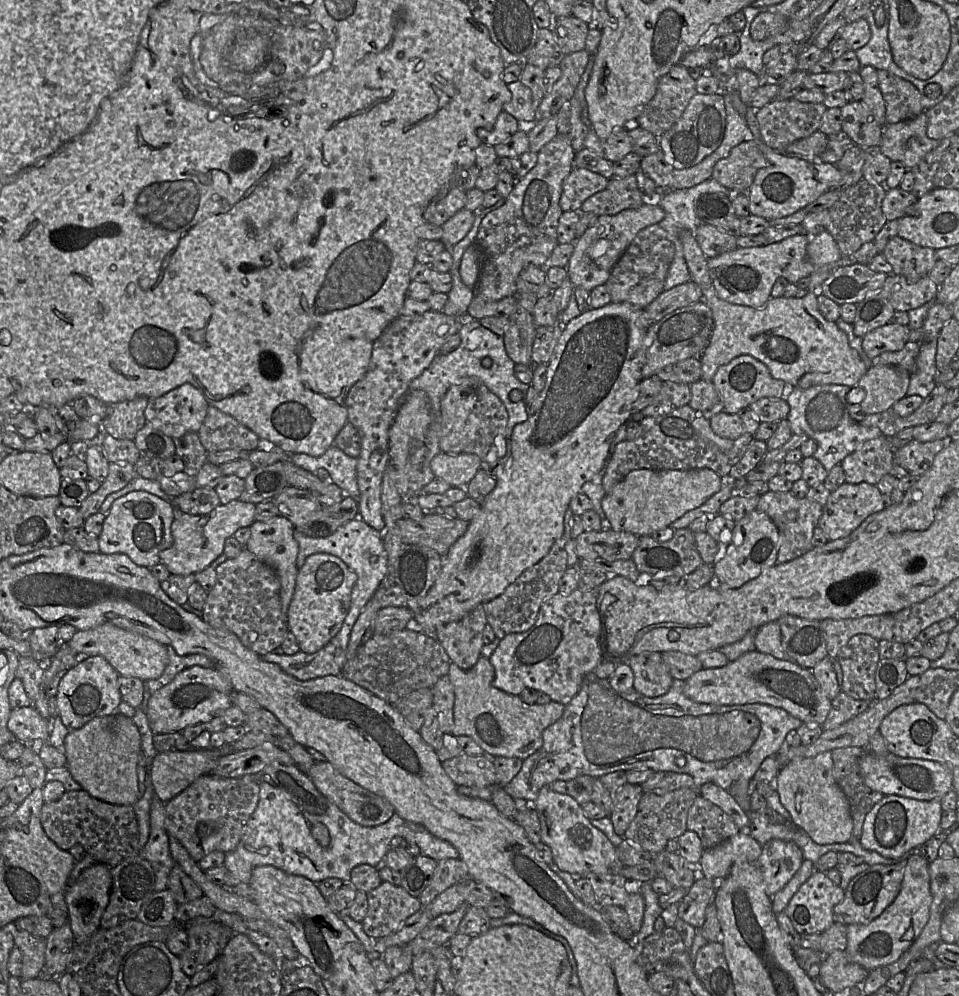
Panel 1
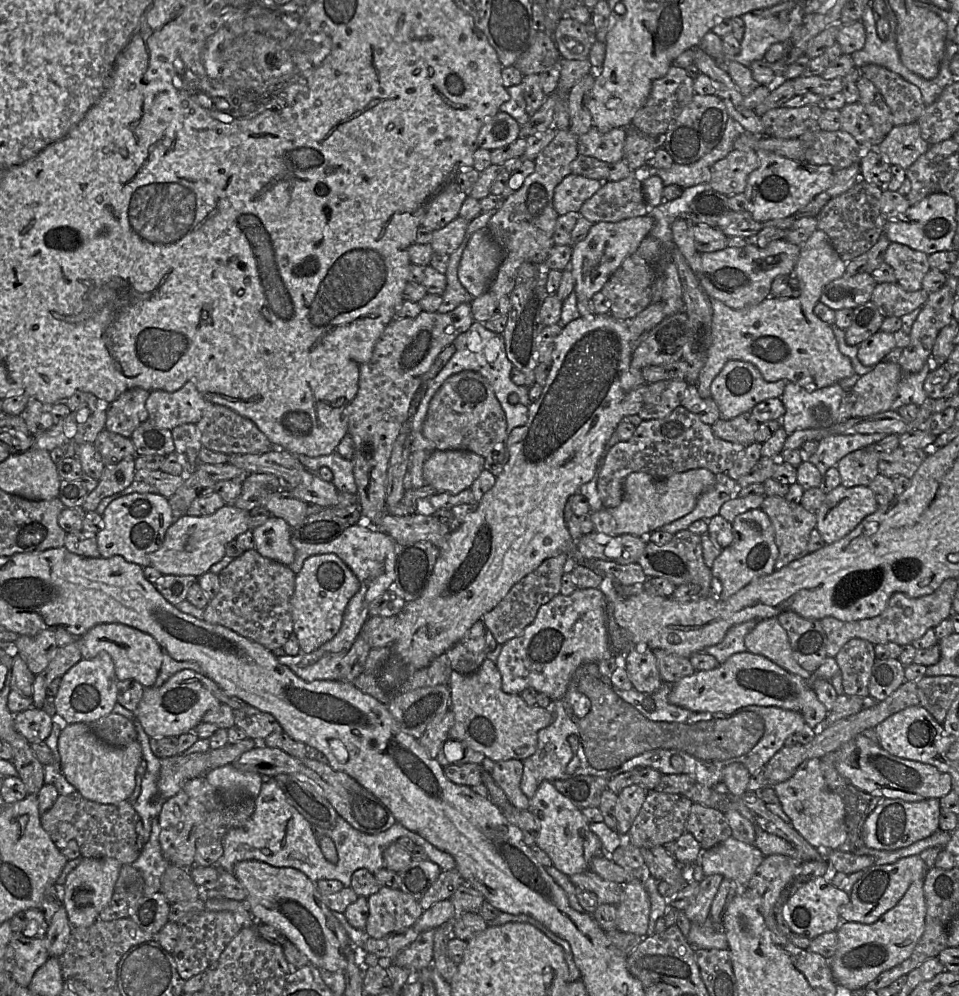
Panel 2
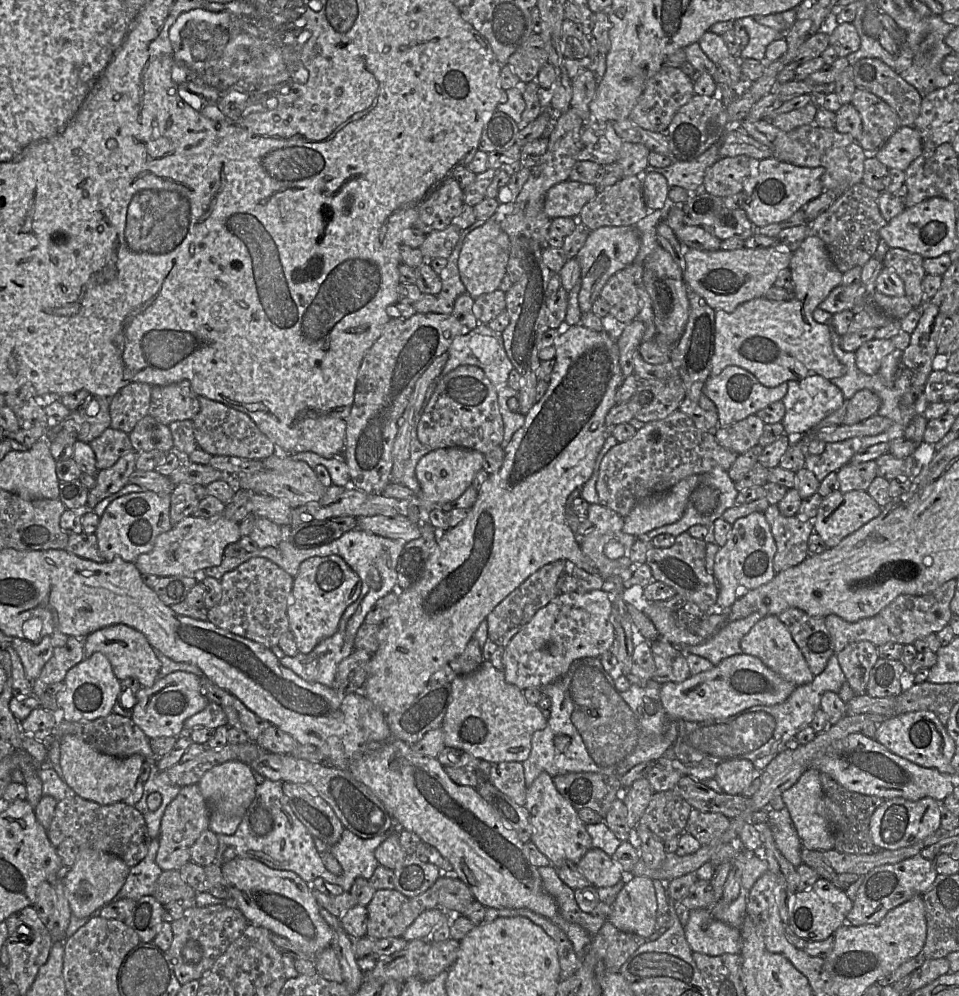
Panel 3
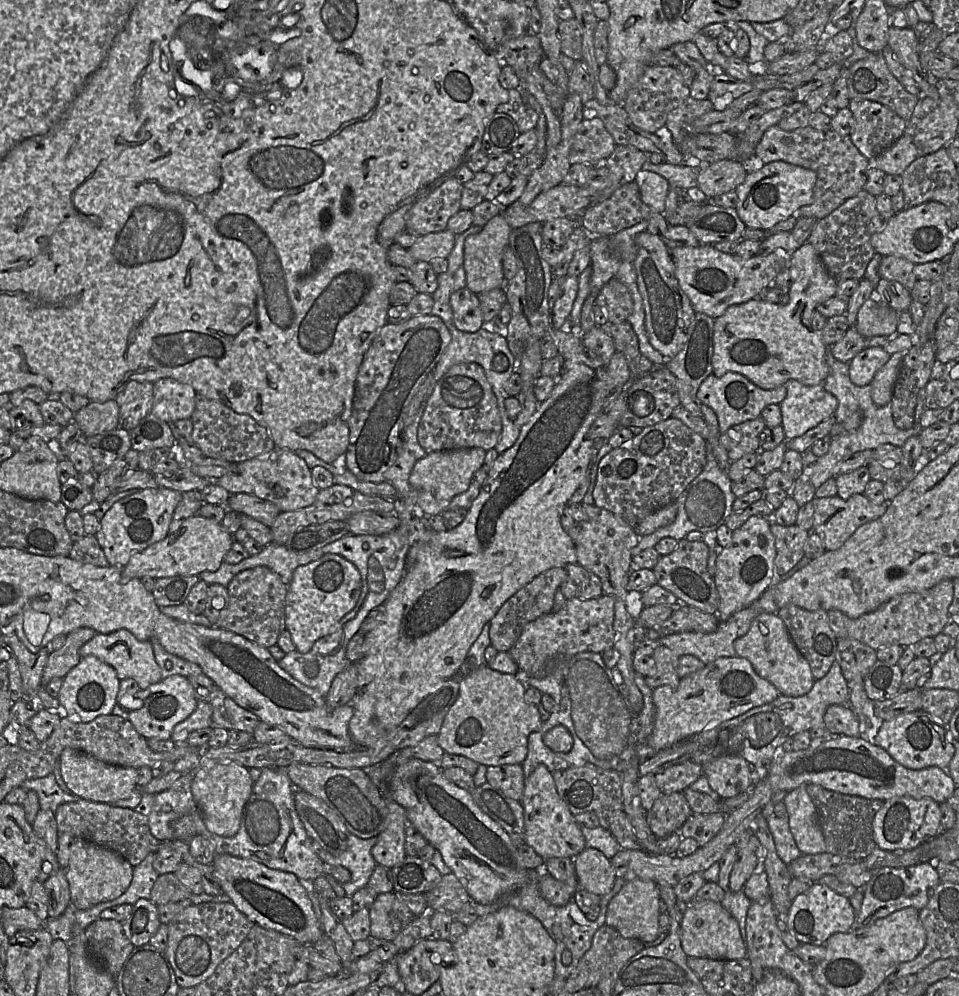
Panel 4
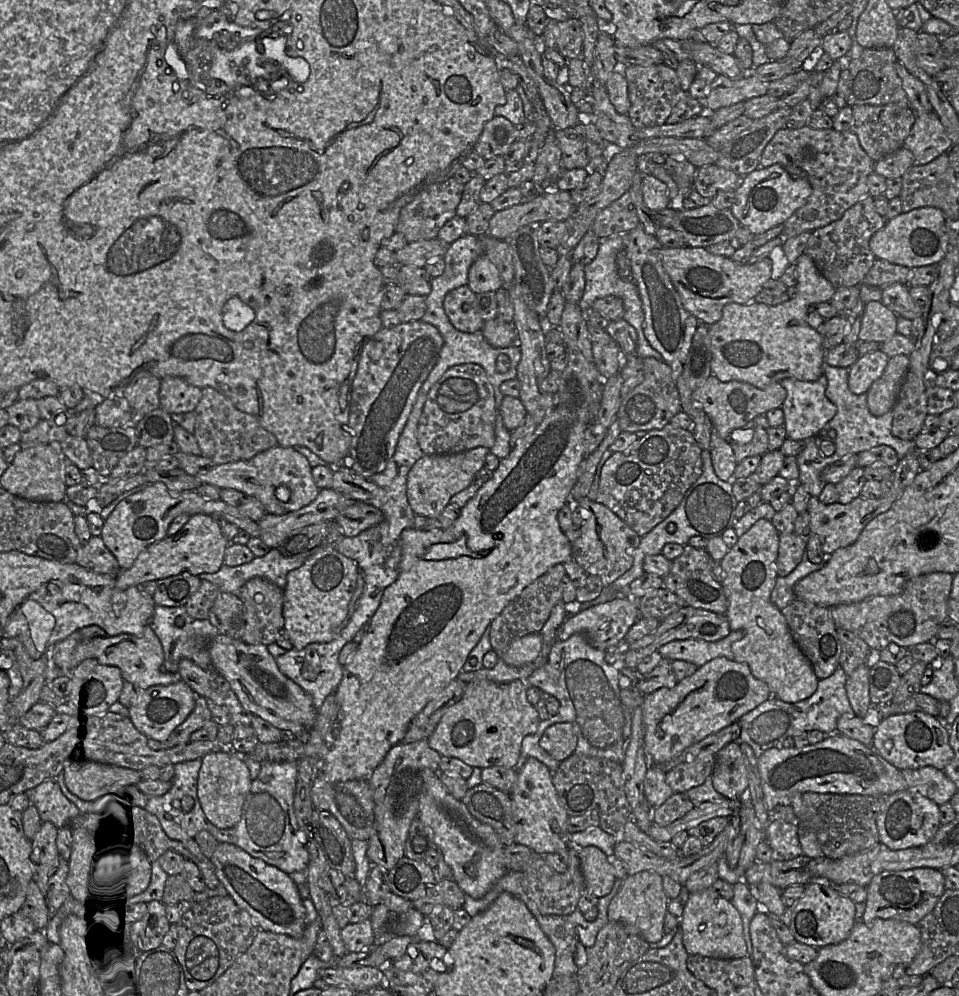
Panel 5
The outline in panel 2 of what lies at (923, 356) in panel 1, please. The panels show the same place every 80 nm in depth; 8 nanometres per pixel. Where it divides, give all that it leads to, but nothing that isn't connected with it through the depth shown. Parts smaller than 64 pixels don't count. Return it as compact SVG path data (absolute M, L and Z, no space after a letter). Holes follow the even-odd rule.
M930 355L926 364L919 372L903 374L898 385L897 398L893 402L890 410L897 412L900 407L908 404L921 406L927 399L931 399L924 390L924 383L929 373L935 368L935 359Z

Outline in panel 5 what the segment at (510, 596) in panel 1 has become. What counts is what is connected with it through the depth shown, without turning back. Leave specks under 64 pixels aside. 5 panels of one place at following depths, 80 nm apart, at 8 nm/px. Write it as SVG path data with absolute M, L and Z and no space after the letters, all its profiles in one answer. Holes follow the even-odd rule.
M563 564L552 566L545 574L537 578L514 598L491 622L490 642L492 650L502 653L513 640L522 636L538 633L547 622L553 607L563 600L561 580L566 575Z

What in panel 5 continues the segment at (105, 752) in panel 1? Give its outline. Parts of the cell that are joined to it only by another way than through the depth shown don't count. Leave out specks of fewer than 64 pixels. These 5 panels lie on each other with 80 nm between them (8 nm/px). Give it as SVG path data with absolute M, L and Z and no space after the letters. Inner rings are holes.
M69 759L62 769L67 789L81 800L93 804L114 802L137 786L139 771L97 765Z

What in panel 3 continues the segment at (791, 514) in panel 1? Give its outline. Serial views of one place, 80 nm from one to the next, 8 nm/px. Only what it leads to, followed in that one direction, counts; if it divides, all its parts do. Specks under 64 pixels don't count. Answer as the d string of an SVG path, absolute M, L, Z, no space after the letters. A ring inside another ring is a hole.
M770 504L763 514L777 547L773 564L775 573L796 566L806 559L808 539L814 531L813 521L801 521L796 515L785 517L774 504Z

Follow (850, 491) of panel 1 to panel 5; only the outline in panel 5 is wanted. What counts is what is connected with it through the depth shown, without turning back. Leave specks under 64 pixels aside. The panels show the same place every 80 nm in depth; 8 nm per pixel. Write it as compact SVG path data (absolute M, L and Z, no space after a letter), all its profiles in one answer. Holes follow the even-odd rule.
M812 496L807 507L811 518L811 533L819 537L823 552L831 556L838 549L854 543L865 526L875 517L887 512L893 504L894 501L889 500L889 496L879 499L864 499L859 496L848 504L824 504Z

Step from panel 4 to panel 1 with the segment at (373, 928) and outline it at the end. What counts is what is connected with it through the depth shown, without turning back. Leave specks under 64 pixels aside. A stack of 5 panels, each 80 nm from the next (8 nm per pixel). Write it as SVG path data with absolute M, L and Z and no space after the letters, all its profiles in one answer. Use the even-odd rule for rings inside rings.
M384 881L367 893L367 899L368 911L362 921L362 926L365 933L373 940L384 938L396 932L411 915L423 907L417 897L409 895L400 885L395 886Z

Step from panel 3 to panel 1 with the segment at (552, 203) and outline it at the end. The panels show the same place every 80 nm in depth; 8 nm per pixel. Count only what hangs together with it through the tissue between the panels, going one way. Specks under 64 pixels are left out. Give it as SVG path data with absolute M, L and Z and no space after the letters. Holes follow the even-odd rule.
M573 168L562 182L560 207L565 211L580 211L583 202L604 190L610 179L584 168Z

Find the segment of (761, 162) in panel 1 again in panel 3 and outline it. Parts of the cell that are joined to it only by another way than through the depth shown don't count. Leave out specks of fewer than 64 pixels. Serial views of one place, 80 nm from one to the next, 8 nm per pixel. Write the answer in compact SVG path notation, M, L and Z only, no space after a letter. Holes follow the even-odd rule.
M745 155L720 158L705 171L703 189L722 198L741 193L756 161Z

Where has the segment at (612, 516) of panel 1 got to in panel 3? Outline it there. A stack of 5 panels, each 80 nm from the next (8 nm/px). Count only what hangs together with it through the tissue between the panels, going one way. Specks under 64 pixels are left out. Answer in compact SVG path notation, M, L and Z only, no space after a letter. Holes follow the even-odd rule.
M690 475L668 491L639 502L624 517L623 532L636 537L664 525L677 522L685 511L691 492L701 480L701 475Z

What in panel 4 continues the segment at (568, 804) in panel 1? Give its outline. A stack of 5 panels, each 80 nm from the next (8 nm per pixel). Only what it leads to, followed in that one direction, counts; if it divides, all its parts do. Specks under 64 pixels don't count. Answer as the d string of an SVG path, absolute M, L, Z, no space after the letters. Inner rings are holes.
M538 765L525 778L524 792L520 803L524 810L524 842L544 860L555 857L575 858L586 848L581 827L576 823L574 815L559 796L552 773L545 765Z

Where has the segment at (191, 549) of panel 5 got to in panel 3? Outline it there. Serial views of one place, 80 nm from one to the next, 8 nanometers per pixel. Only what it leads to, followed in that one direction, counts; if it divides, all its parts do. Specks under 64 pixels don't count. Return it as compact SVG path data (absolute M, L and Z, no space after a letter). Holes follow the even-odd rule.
M223 514L209 518L188 516L174 525L169 531L160 534L153 549L141 554L134 562L141 574L152 574L158 577L198 576L201 582L202 572L221 564L224 549L241 538L239 524L227 519Z

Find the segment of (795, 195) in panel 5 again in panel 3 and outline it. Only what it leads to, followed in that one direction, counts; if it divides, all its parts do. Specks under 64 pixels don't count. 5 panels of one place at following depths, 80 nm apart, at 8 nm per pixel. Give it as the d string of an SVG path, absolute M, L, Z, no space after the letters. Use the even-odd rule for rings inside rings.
M773 157L756 161L753 173L744 182L741 191L743 210L755 226L766 226L786 221L823 192L821 177L823 167L800 167Z

